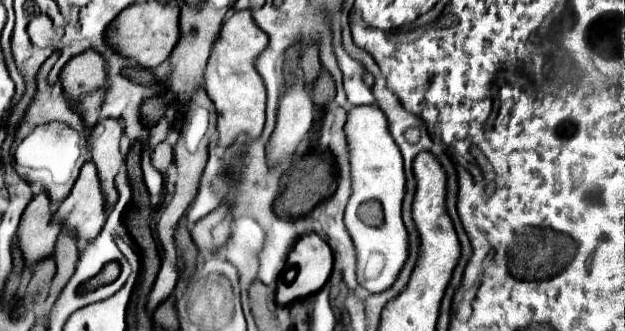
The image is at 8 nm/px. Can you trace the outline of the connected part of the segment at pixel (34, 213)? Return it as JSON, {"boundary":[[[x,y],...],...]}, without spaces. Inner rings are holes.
{"boundary":[[[47,191],[35,195],[29,207],[25,209],[17,231],[25,263],[33,265],[53,253],[55,241],[63,229],[57,221],[53,221],[53,215],[55,215],[55,205],[51,203]]]}

